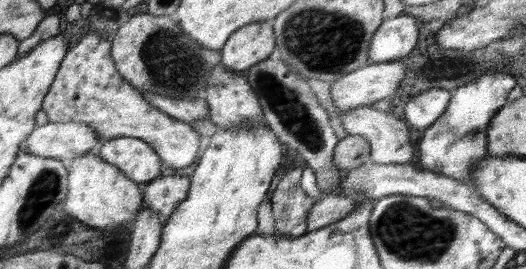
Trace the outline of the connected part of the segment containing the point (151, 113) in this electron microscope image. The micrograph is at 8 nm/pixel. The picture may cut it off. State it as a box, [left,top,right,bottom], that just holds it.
[43,33,204,168]

